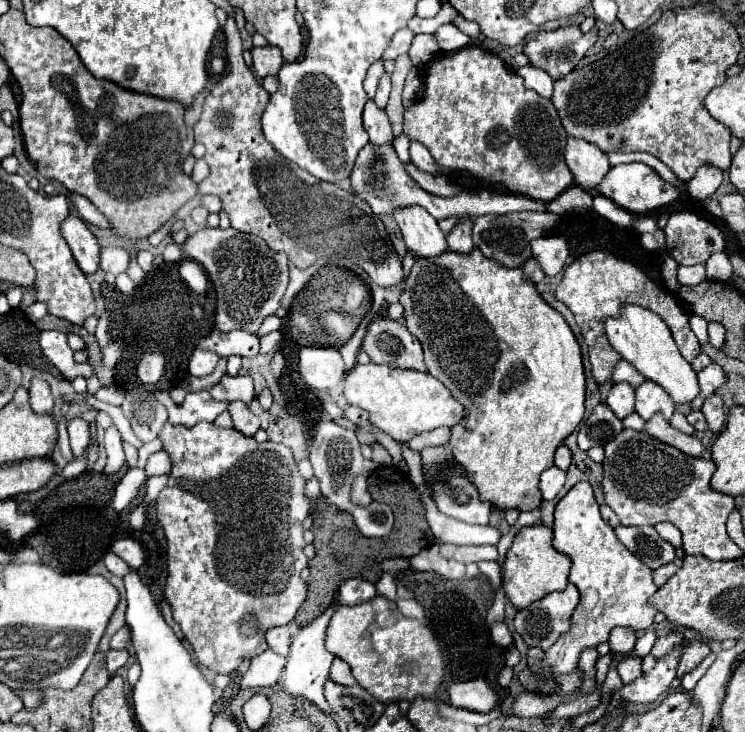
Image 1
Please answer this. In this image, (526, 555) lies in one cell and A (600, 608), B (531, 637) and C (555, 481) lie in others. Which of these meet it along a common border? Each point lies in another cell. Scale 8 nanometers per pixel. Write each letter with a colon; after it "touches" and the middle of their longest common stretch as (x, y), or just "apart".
A: touches (562, 553)
B: touches (543, 597)
C: apart

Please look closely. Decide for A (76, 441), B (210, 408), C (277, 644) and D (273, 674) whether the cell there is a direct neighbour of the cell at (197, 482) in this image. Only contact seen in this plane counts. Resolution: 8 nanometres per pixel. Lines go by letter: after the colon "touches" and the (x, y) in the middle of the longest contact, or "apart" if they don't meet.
A: apart
B: touches (187, 425)
C: touches (269, 629)
D: touches (260, 654)

